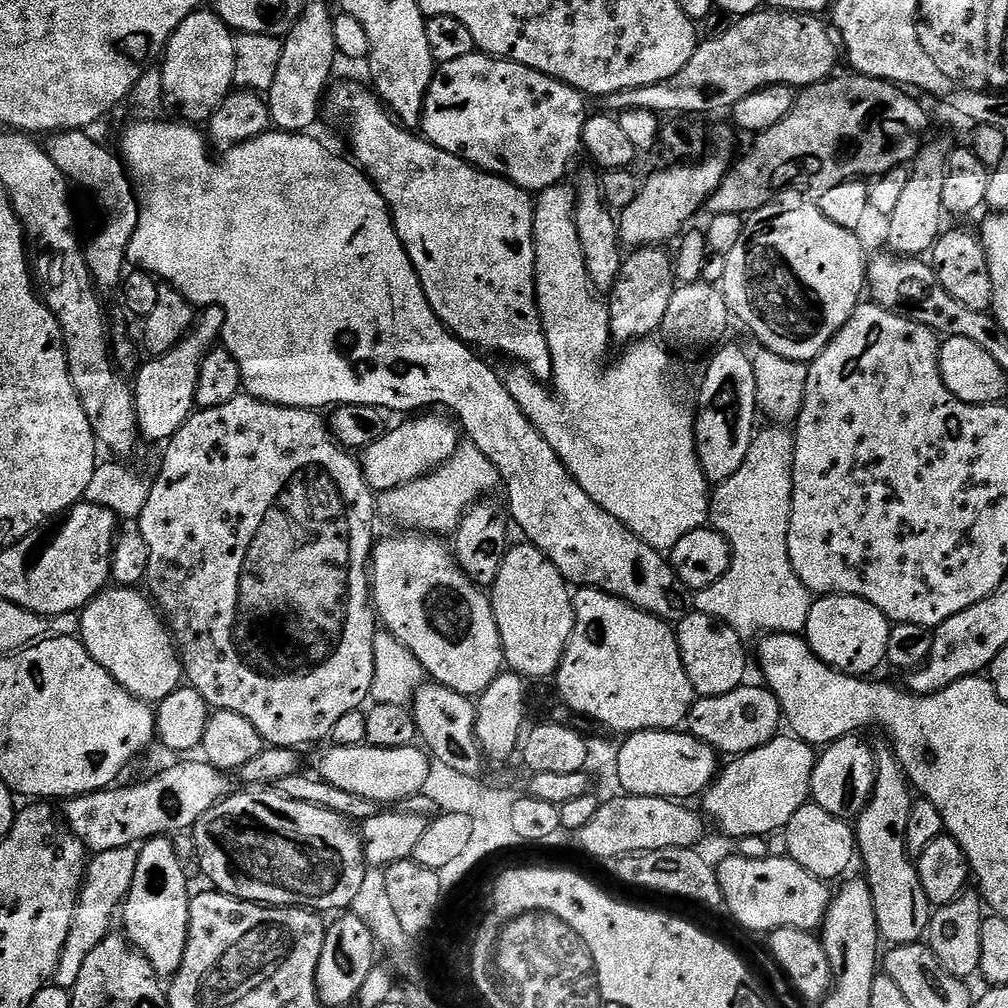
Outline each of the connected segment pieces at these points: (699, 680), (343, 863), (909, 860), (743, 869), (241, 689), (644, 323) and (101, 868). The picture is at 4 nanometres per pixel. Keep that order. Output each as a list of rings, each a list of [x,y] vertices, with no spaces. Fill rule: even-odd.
[[[693,610],[675,625],[674,631],[686,678],[690,678],[690,686],[694,686],[697,697],[730,694],[730,690],[745,683],[744,675],[748,672],[746,640],[726,622]]]
[[[275,790],[240,791],[244,792],[229,794],[206,810],[194,829],[196,856],[205,878],[212,883],[209,885],[227,896],[278,908],[306,908],[320,914],[335,908],[351,909],[366,871],[364,841],[357,825],[334,810],[291,800]]]
[[[888,750],[877,751],[876,785],[872,800],[864,807],[854,827],[859,859],[864,859],[868,867],[866,879],[872,888],[878,930],[881,937],[892,946],[923,941],[934,911],[926,898],[926,890],[922,890],[920,875],[913,857],[908,855],[904,841],[913,799],[913,789],[895,756]]]
[[[731,854],[715,865],[716,877],[724,895],[723,907],[744,928],[767,934],[775,928],[797,928],[803,932],[819,929],[832,904],[833,889],[810,870],[802,870],[787,855],[742,858]],[[829,888],[829,889],[828,889]]]
[[[247,394],[235,396],[233,400],[222,406],[193,411],[192,415],[188,417],[188,421],[172,435],[171,440],[167,441],[165,448],[168,449],[164,452],[164,461],[160,464],[160,473],[157,474],[156,481],[154,479],[151,481],[146,506],[140,517],[138,517],[138,531],[142,534],[142,538],[146,538],[146,546],[150,546],[150,566],[146,577],[146,588],[166,621],[166,627],[172,634],[176,651],[180,653],[180,661],[184,664],[185,681],[194,690],[198,690],[198,694],[202,694],[202,698],[206,698],[209,709],[242,714],[242,718],[246,718],[246,722],[250,722],[250,726],[254,726],[254,730],[258,730],[258,734],[262,734],[265,745],[273,748],[300,750],[303,744],[316,746],[327,741],[331,737],[335,724],[345,714],[361,711],[369,703],[372,694],[372,683],[374,682],[374,638],[378,631],[378,617],[370,599],[370,561],[374,541],[377,539],[378,496],[366,482],[366,478],[360,469],[359,459],[349,449],[341,448],[332,439],[332,431],[328,428],[328,421],[319,411],[311,408],[291,408],[281,404],[271,404],[265,400],[255,400],[253,396]]]
[[[657,246],[638,248],[625,255],[616,285],[606,300],[610,330],[617,345],[620,343],[620,346],[627,346],[661,331],[671,296],[678,287],[673,257],[669,253],[667,256],[664,251],[663,247]]]
[[[130,846],[95,853],[89,859],[85,869],[84,883],[81,885],[80,896],[77,900],[74,919],[71,922],[70,934],[67,935],[66,946],[60,955],[59,964],[52,979],[57,987],[71,990],[78,982],[87,955],[111,933],[114,912],[116,910],[117,913],[133,884],[138,856],[139,849]]]

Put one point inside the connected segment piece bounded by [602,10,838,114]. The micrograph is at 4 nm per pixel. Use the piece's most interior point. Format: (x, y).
(766, 47)

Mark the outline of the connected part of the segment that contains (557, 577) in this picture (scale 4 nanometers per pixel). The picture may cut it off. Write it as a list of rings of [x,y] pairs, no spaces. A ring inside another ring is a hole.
[[[527,542],[519,543],[509,547],[498,570],[498,578],[490,589],[494,618],[502,638],[504,662],[513,673],[523,678],[551,677],[560,667],[560,660],[574,630],[574,592],[542,550]]]

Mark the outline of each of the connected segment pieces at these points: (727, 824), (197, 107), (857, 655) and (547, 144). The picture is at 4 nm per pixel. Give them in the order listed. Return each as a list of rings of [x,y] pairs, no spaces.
[[[777,734],[766,746],[729,759],[728,765],[725,768],[723,765],[719,775],[702,793],[703,815],[731,838],[768,838],[771,832],[779,833],[790,818],[798,814],[800,807],[809,803],[817,755],[817,749],[805,740],[797,740],[791,734]]]
[[[204,8],[199,12],[192,12],[183,20],[182,25],[175,28],[160,64],[163,86],[162,106],[164,110],[167,109],[174,115],[171,117],[191,124],[202,124],[202,121],[205,123],[211,119],[217,106],[235,87],[235,37],[235,33],[228,24],[222,22],[215,12]]]
[[[822,596],[813,599],[802,635],[822,662],[848,676],[864,678],[885,663],[890,621],[873,604],[857,596]]]
[[[473,54],[437,67],[424,103],[422,135],[435,148],[446,150],[446,154],[454,154],[484,172],[505,176],[529,194],[539,194],[563,181],[560,179],[567,174],[576,151],[581,151],[586,119],[584,103],[585,97],[575,88],[530,66]]]

